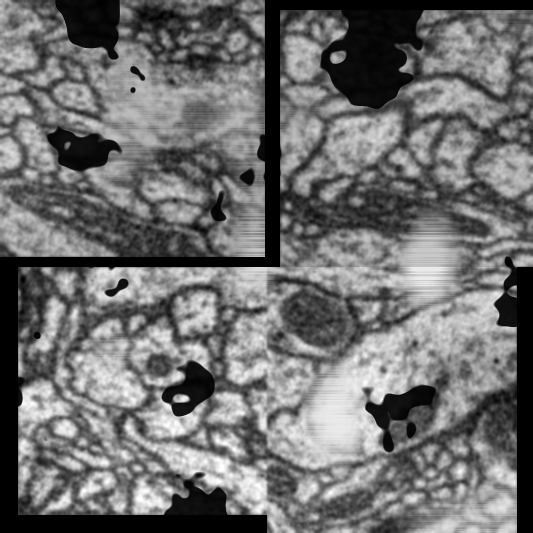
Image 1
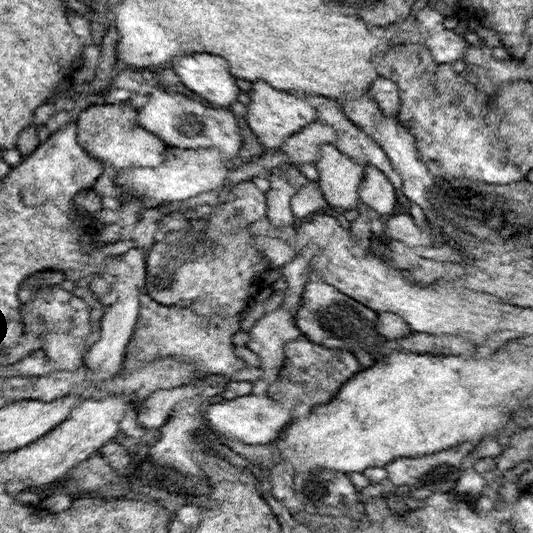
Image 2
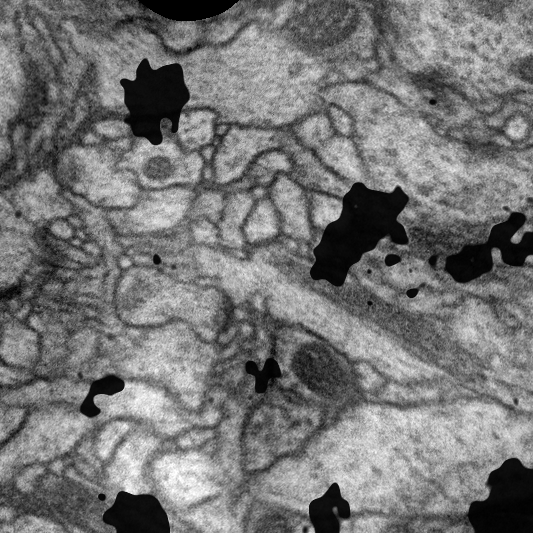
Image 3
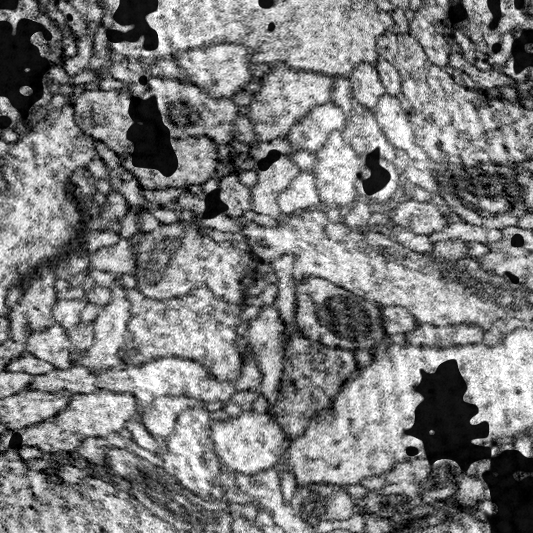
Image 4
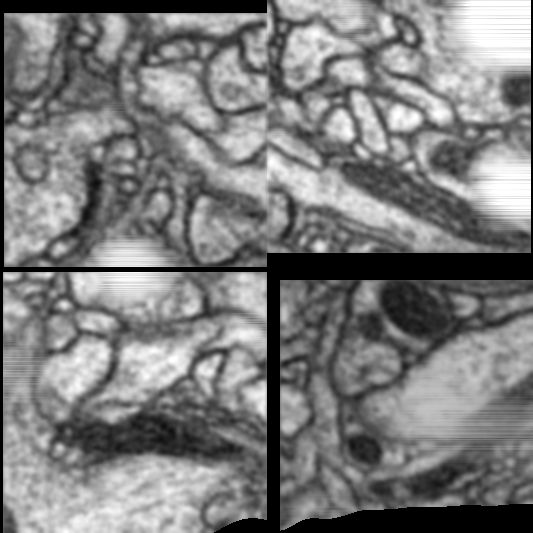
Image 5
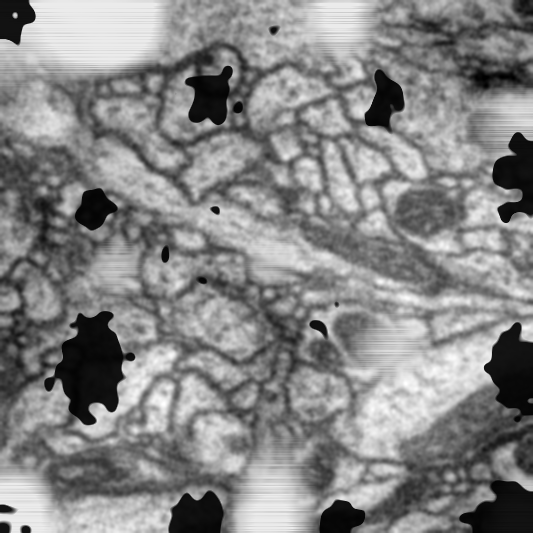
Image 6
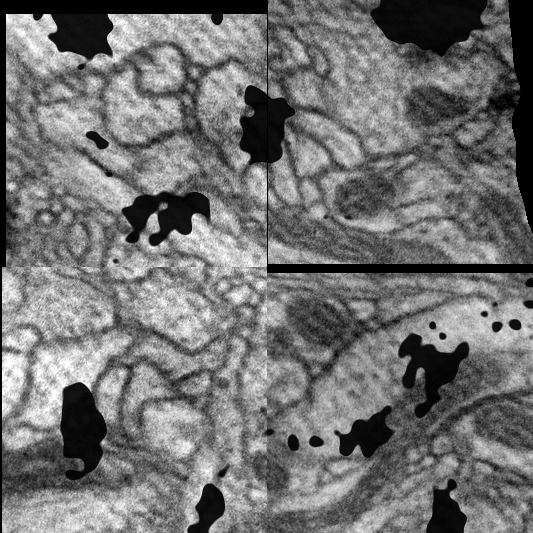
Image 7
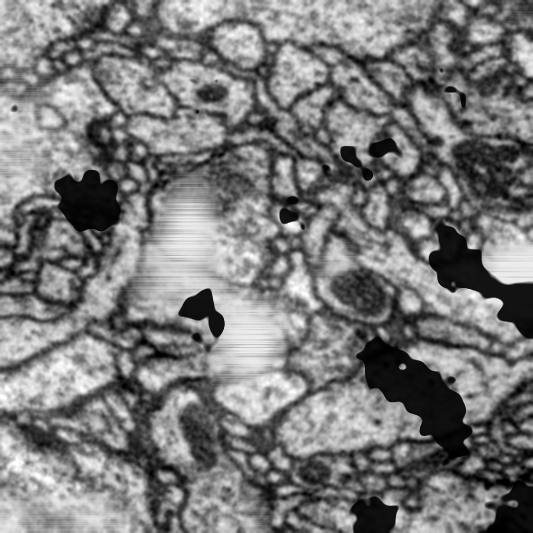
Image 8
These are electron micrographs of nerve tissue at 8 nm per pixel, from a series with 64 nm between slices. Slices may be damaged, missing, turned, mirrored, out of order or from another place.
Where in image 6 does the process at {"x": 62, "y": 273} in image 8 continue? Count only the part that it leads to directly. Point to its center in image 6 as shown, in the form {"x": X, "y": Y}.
{"x": 43, "y": 300}

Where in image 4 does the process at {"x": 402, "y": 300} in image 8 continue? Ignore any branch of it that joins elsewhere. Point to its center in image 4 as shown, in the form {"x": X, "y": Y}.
{"x": 395, "y": 319}

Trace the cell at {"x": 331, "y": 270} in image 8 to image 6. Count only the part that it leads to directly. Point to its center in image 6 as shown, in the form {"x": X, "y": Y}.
{"x": 347, "y": 339}

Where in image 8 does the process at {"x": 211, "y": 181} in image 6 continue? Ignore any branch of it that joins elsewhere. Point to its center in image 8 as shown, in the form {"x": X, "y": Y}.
{"x": 191, "y": 132}

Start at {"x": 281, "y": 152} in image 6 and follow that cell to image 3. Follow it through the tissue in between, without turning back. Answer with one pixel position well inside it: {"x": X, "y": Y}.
{"x": 239, "y": 204}

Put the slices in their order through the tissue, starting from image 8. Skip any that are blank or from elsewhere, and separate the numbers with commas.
8, 2, 4, 3, 1, 5, 7, 6

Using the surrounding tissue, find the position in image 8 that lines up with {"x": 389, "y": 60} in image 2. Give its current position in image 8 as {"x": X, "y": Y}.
{"x": 419, "y": 27}

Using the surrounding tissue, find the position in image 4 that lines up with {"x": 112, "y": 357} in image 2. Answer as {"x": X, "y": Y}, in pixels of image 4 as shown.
{"x": 107, "y": 360}

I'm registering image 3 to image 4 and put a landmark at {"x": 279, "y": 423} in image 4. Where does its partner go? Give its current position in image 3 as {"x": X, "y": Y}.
{"x": 236, "y": 460}

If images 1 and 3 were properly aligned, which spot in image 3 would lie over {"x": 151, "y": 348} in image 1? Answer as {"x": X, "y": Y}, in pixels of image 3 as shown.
{"x": 153, "y": 152}

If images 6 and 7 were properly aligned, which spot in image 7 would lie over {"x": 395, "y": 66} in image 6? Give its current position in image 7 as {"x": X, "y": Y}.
{"x": 334, "y": 48}

